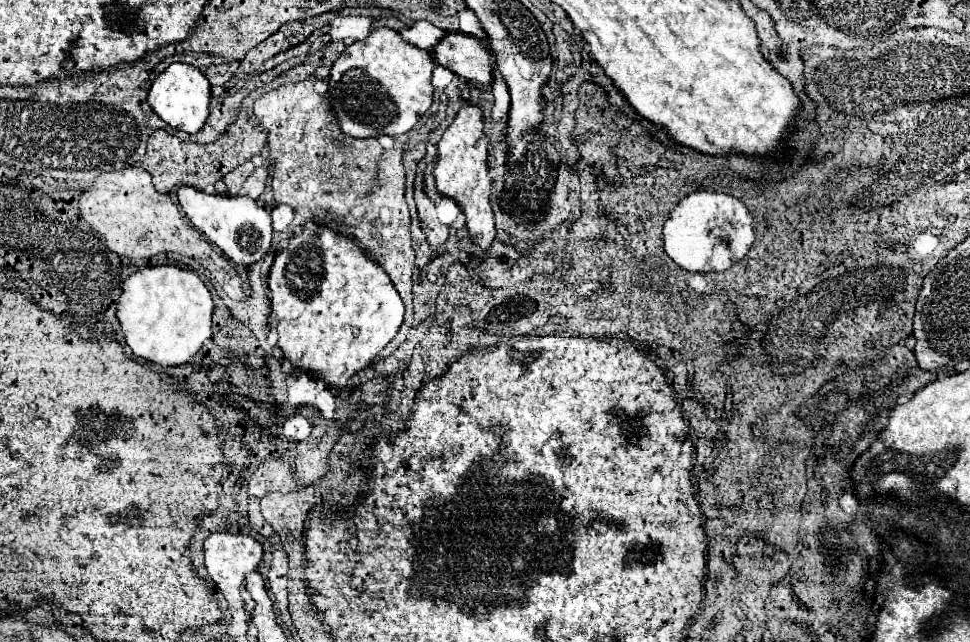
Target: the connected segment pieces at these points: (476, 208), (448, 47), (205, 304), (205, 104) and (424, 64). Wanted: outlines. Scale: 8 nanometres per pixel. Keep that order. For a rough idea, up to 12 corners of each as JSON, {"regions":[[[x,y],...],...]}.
{"regions":[[[462,105],[438,143],[436,187],[470,237],[494,231],[484,109]],[[446,33],[432,53],[438,65],[482,87],[494,59],[480,39]],[[158,265],[124,281],[116,315],[136,357],[164,367],[212,339],[210,291]],[[172,63],[148,103],[170,127],[198,133],[210,115],[206,75]],[[390,27],[330,69],[360,139],[408,133],[432,105],[432,55]]]}

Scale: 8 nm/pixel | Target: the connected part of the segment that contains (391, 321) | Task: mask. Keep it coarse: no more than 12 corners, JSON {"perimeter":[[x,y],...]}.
{"perimeter":[[326,223],[274,257],[268,323],[328,387],[398,335],[382,265]]}

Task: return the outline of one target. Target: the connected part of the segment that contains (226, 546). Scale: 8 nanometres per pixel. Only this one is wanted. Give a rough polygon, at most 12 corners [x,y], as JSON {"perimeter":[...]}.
{"perimeter":[[214,531],[204,563],[230,613],[244,615],[240,587],[262,559],[250,533]]}

